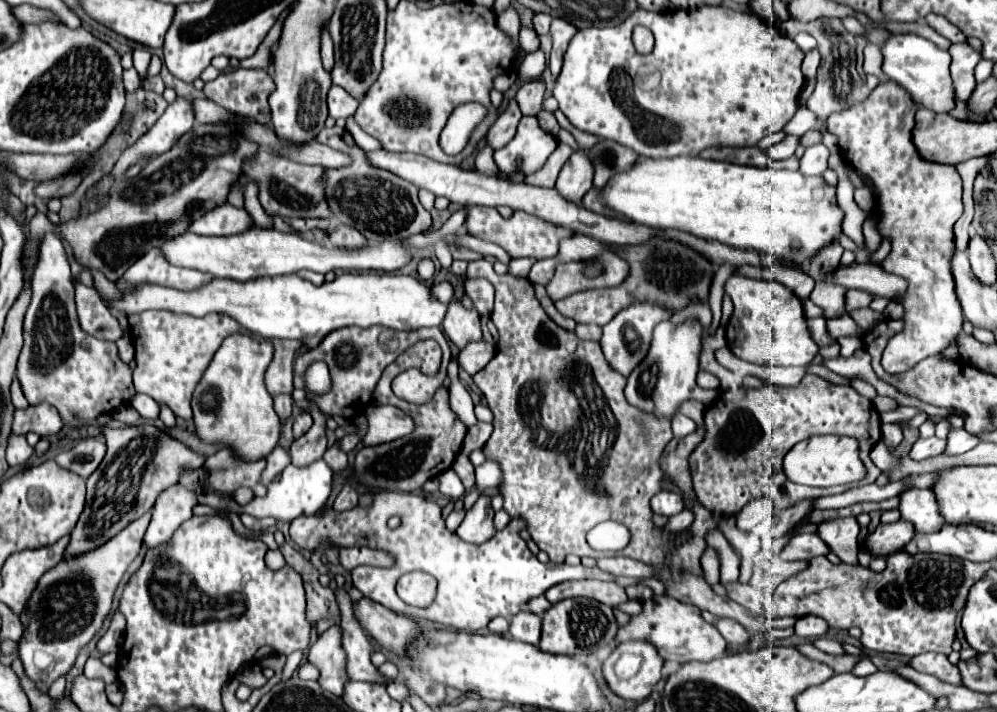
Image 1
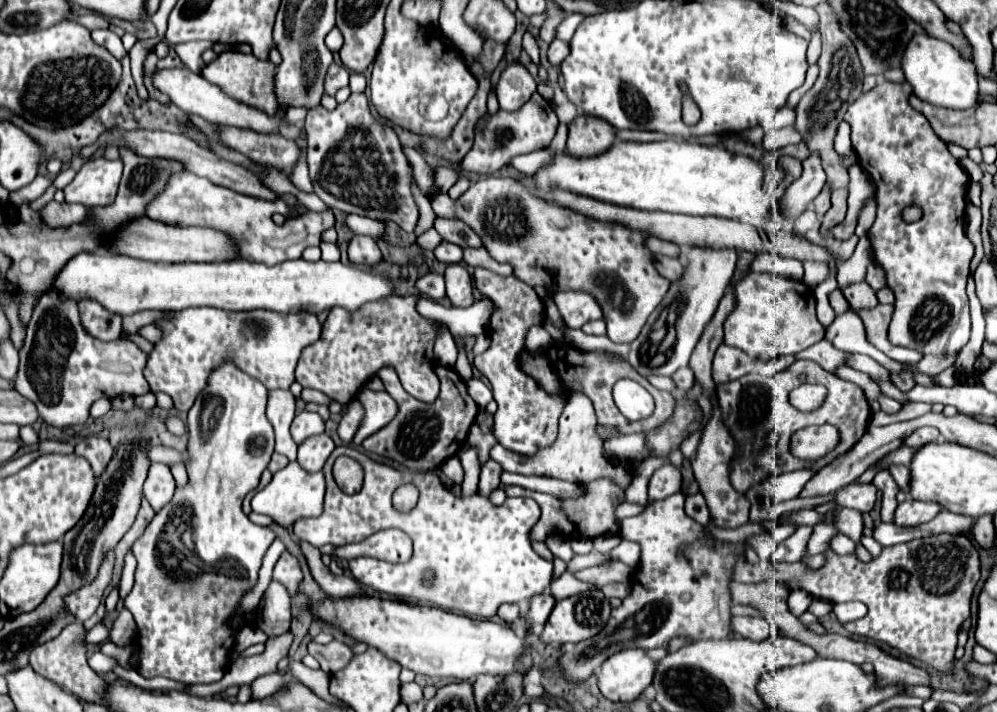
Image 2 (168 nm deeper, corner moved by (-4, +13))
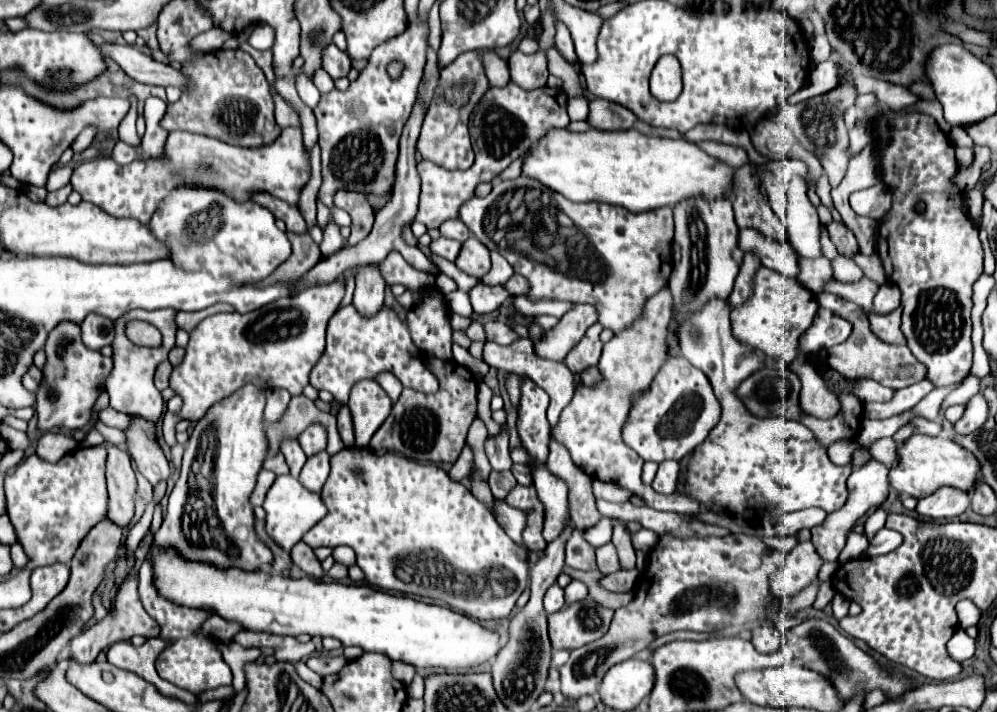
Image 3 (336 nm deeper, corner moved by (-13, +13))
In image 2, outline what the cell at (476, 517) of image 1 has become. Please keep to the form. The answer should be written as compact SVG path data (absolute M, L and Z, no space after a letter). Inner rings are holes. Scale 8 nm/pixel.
M487 461L481 469L481 481L479 481L479 495L483 497L489 497L491 491L495 491L501 481L499 481L499 473L501 473L501 467L495 463L495 461Z

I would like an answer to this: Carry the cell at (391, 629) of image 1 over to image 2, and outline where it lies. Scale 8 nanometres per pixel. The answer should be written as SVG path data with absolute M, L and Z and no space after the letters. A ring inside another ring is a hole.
M303 541L303 543L301 543L301 549L303 549L305 557L307 557L307 563L309 563L309 567L311 567L311 573L313 573L313 577L315 577L315 581L321 585L321 589L323 589L327 595L331 595L331 597L335 597L335 599L349 599L349 597L367 595L353 577L349 577L349 575L343 575L343 577L333 575L333 573L323 565L317 547L313 547L313 545L309 545L309 543Z

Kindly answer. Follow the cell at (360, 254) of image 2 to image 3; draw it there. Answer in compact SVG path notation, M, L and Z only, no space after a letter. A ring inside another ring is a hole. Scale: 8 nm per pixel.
M372 265L364 267L356 275L356 291L354 291L352 305L362 317L374 317L382 309L384 289L386 289L386 283L380 271Z

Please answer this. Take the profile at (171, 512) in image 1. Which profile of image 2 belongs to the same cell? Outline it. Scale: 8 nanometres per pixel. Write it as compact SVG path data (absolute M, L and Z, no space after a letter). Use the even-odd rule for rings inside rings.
M151 463L147 481L143 485L143 493L155 513L159 513L159 509L163 509L167 501L171 501L171 495L175 495L175 479L167 465Z

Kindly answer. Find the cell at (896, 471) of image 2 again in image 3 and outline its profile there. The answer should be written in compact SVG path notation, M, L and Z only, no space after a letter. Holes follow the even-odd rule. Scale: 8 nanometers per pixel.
M882 437L878 441L874 441L872 445L868 445L868 453L872 459L884 463L886 467L894 467L896 465L896 441L892 437Z

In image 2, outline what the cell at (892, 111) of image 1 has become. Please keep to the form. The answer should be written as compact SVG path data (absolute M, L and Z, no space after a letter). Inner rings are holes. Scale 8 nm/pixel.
M883 81L879 85L875 85L871 91L863 93L859 99L855 99L843 121L847 121L851 125L851 143L853 143L853 149L857 153L857 159L859 159L859 165L865 169L865 173L869 173L869 177L873 179L873 185L875 185L875 201L877 201L877 219L873 223L873 227L869 229L867 237L871 241L871 247L873 247L873 257L875 261L885 269L887 273L887 287L893 289L895 293L895 313L893 313L893 321L889 325L889 341L893 345L899 345L899 347L909 347L909 349L917 349L921 353L933 353L933 355L943 355L943 353L955 353L957 349L961 349L963 345L967 345L969 341L969 331L971 331L971 319L969 319L969 297L965 293L965 283L967 283L967 275L969 275L969 263L971 263L971 257L973 257L973 243L967 239L965 235L965 195L967 195L967 185L969 185L969 177L967 173L963 173L963 169L959 169L959 161L949 153L947 145L933 133L929 121L917 113L915 109L911 109L909 105L909 95L913 93L911 85L905 81L905 83L893 83L893 81ZM911 205L917 205L921 211L923 211L923 217L919 221L913 221L913 223L907 223L903 219L903 209L905 207L911 207Z

